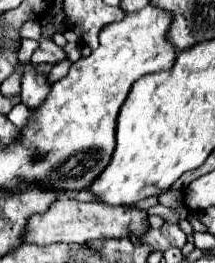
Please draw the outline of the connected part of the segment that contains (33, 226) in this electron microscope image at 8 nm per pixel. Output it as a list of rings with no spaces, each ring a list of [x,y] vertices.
[[[59,197],[55,203],[45,213],[31,215],[27,219],[25,231],[23,231],[23,243],[35,243],[35,245],[51,245],[51,243],[87,243],[93,241],[99,235],[131,235],[135,233],[141,237],[149,229],[147,225],[147,213],[141,209],[131,209],[131,207],[107,207],[105,203],[83,203],[77,199],[67,199]]]

